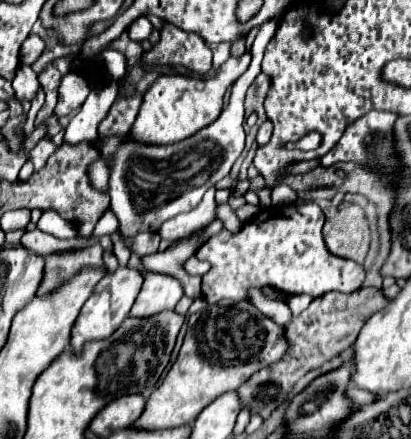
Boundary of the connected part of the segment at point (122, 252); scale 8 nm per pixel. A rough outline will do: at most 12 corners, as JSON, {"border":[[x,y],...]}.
{"border":[[117,233],[111,235],[115,243],[115,257],[121,267],[127,267],[129,253],[127,245]]}

